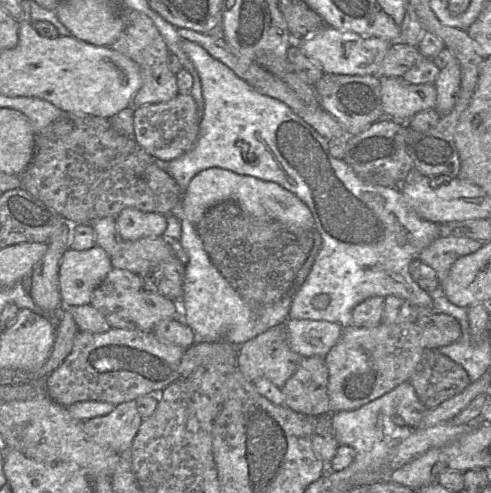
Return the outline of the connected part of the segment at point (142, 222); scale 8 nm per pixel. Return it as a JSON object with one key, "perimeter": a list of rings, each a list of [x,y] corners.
{"perimeter":[[[125,208],[115,218],[123,241],[137,241],[147,237],[163,237],[167,228],[167,216]]]}

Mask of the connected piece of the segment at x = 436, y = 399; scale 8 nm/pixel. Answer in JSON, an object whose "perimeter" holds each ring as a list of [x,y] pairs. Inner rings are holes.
{"perimeter":[[[436,350],[423,352],[409,382],[427,410],[455,397],[471,384],[461,365]]]}

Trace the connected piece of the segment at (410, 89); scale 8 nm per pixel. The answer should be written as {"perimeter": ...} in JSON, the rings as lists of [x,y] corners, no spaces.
{"perimeter":[[[380,77],[384,115],[408,123],[416,113],[435,109],[437,91],[434,84],[411,84],[404,78]]]}

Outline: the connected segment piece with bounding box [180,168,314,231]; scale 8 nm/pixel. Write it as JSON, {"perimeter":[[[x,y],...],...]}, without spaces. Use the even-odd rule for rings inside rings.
{"perimeter":[[[209,168],[197,174],[184,191],[180,205],[184,218],[197,226],[211,207],[224,201],[233,201],[247,215],[275,221],[291,231],[314,230],[311,211],[296,195],[276,183],[240,175],[222,168]]]}

